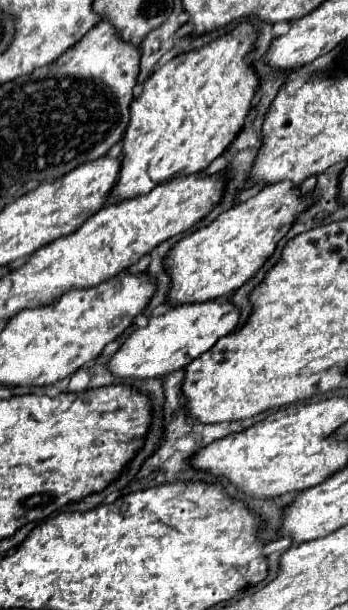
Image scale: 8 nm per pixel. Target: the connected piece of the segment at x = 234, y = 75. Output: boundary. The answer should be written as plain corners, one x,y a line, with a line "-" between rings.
243,20
231,32
219,36
203,48
175,56
149,76
149,80
143,84
143,92
131,102
131,120
123,136
121,174
111,192
113,200
147,194
159,182
171,180
179,174
201,172
229,148
249,116
251,100
259,86
257,72
245,62
257,38
259,32
255,30
253,22

